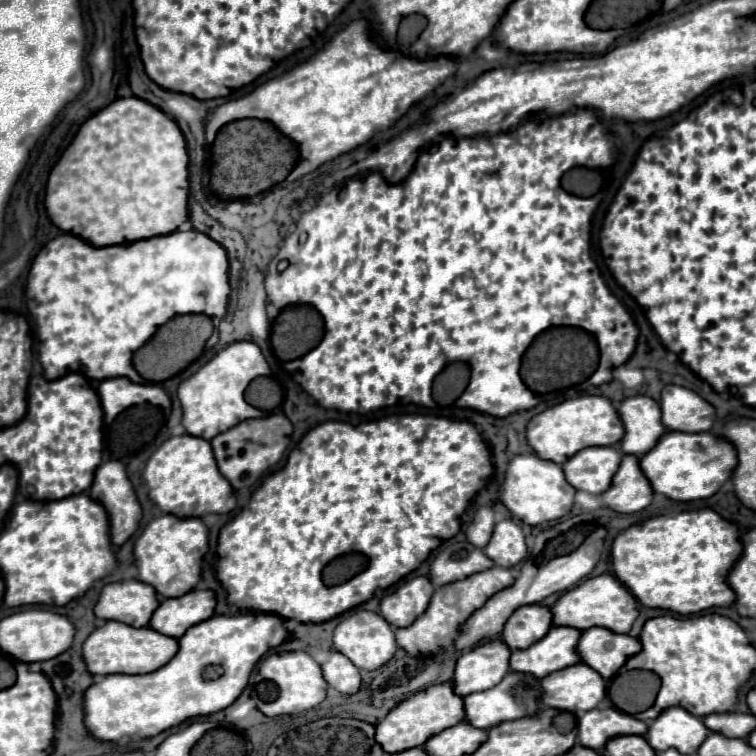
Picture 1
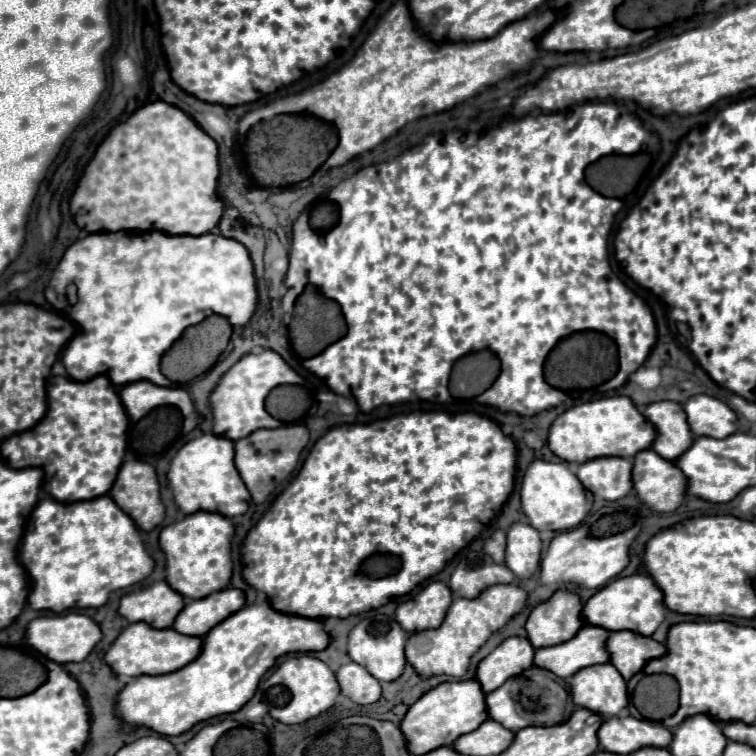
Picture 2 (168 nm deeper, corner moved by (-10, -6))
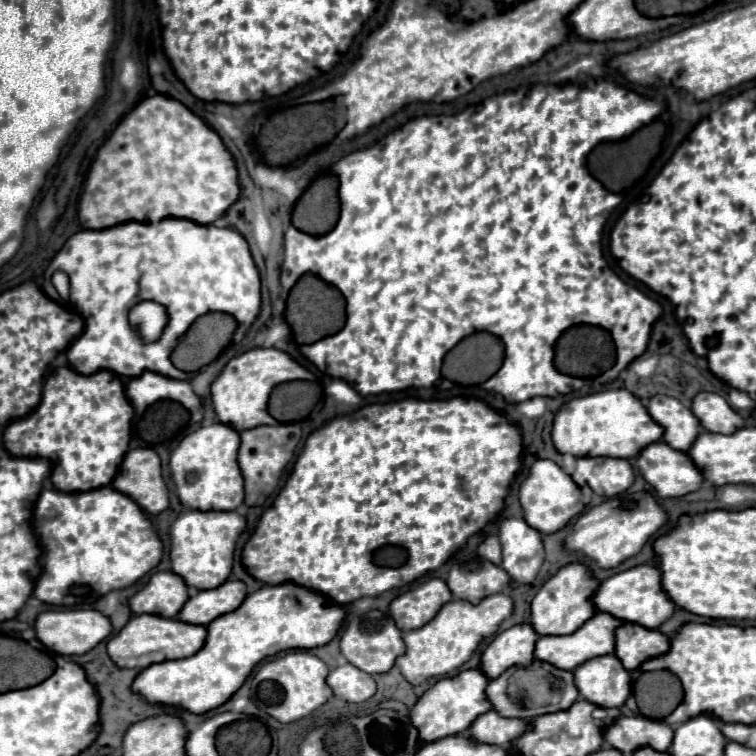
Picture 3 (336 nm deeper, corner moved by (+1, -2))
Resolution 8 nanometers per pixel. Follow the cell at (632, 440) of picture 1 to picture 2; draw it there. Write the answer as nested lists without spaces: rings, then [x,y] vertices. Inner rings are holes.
[[[654,402],[644,410],[644,416],[656,426],[658,438],[652,444],[666,460],[676,460],[694,442],[694,434],[688,426],[682,404],[678,402]]]

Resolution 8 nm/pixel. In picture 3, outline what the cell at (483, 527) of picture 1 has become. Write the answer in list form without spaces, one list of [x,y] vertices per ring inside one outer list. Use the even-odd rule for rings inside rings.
[[[493,534],[487,536],[487,538],[479,544],[477,552],[479,552],[481,558],[485,558],[485,560],[489,560],[489,562],[493,562],[493,564],[499,564],[499,562],[501,562],[501,542],[499,542],[499,538],[493,536]]]

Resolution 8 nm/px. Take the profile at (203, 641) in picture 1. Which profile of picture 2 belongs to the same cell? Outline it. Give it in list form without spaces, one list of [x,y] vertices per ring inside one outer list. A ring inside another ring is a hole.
[[[262,600],[260,604],[252,604],[248,608],[238,610],[236,614],[228,616],[224,622],[214,626],[204,636],[202,654],[184,668],[162,676],[138,676],[130,684],[126,684],[126,688],[120,692],[120,698],[116,700],[116,710],[120,710],[120,718],[130,728],[148,726],[162,736],[178,736],[198,722],[238,712],[254,696],[260,678],[268,668],[274,666],[280,656],[292,652],[318,652],[324,650],[328,644],[330,634],[324,630],[324,624],[320,620],[278,612],[268,600]]]

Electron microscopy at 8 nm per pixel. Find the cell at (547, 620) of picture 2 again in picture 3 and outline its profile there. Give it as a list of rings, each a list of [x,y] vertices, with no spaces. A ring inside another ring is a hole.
[[[569,564],[561,568],[553,578],[549,578],[541,590],[535,594],[531,602],[531,626],[539,636],[557,636],[557,634],[573,634],[581,624],[585,624],[595,608],[591,604],[591,594],[595,592],[597,582],[591,572],[583,564]]]

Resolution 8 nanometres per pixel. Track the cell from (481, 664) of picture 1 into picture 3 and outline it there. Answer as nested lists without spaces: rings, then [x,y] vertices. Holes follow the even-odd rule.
[[[531,624],[513,626],[493,638],[481,654],[479,670],[489,678],[497,678],[511,666],[529,666],[533,662],[533,648],[539,636]]]

